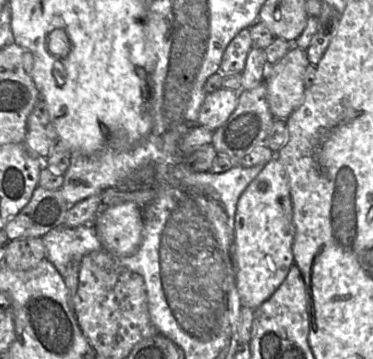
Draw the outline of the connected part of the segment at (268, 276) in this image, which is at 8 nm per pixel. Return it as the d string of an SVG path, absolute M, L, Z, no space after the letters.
M277 156L241 194L235 212L236 288L241 308L253 310L264 303L285 280L294 264L294 213L286 170Z

